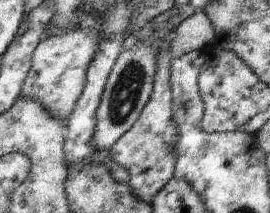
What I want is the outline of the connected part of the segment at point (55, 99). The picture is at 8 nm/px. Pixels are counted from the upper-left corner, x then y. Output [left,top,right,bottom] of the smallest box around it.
[20,29,101,122]

